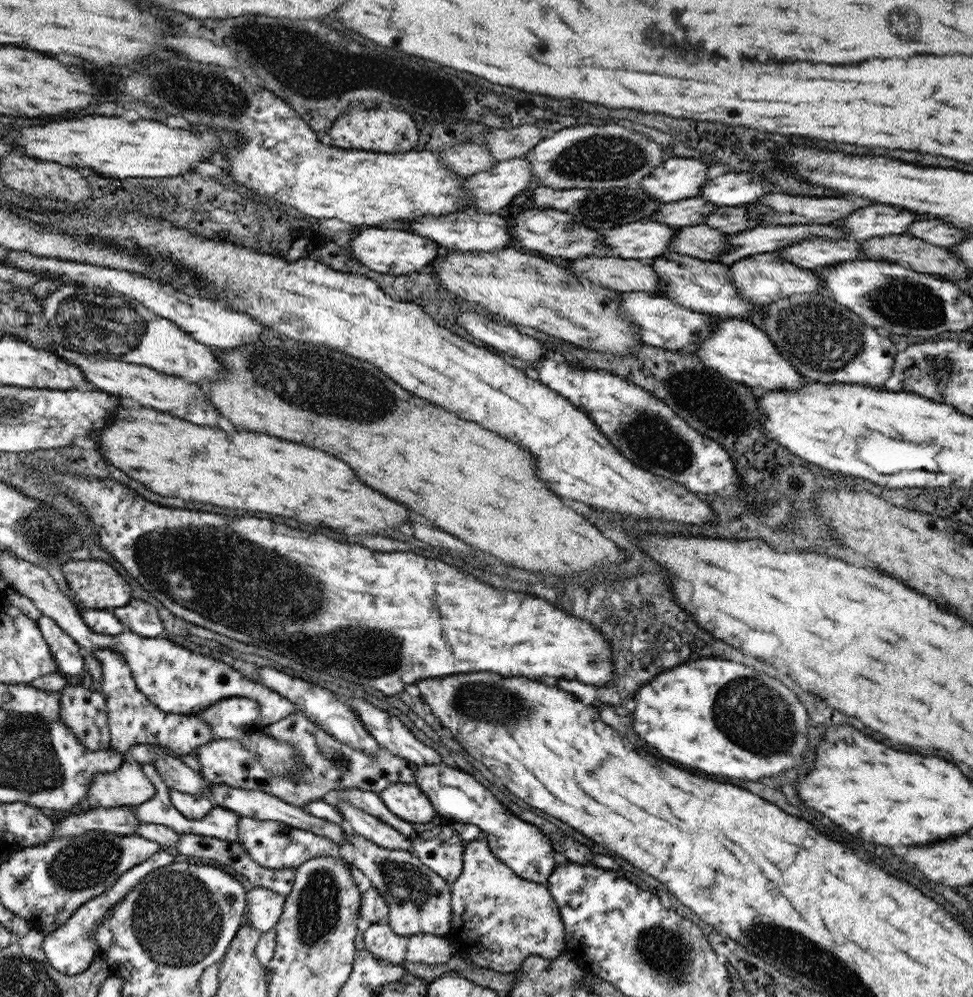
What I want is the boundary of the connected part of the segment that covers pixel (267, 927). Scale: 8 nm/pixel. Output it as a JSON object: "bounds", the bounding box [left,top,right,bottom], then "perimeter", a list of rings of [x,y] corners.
{"bounds":[246,887,286,935],"perimeter":[[[254,887],[249,898],[246,914],[249,926],[262,935],[275,930],[284,912],[286,897],[270,889]]]}

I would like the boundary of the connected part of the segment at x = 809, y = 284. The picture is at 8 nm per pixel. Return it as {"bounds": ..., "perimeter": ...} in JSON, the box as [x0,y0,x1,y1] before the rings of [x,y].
{"bounds":[730,252,822,307],"perimeter":[[[780,252],[756,254],[730,265],[730,278],[738,294],[745,296],[746,302],[763,307],[780,298],[796,294],[822,292],[822,282],[811,269],[800,268],[780,256]]]}

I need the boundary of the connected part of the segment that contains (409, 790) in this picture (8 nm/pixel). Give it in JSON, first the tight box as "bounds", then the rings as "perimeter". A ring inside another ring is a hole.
{"bounds":[380,783,438,822],"perimeter":[[[394,783],[380,793],[380,798],[392,813],[406,822],[430,822],[438,812],[418,785]]]}

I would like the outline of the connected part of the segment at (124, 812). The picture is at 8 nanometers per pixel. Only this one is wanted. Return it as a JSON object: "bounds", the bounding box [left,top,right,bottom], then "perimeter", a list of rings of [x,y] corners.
{"bounds":[53,806,142,838],"perimeter":[[[122,806],[109,809],[91,807],[86,811],[62,816],[56,823],[53,838],[78,836],[92,830],[110,832],[116,835],[136,834],[142,822],[134,814],[134,806]]]}

